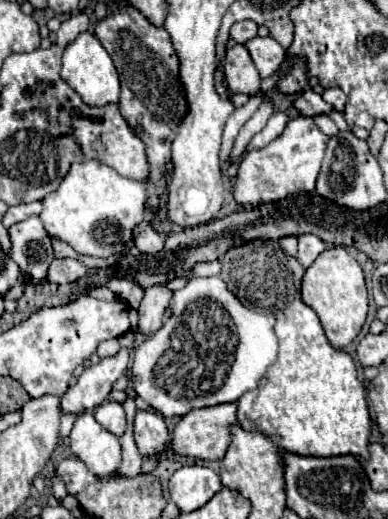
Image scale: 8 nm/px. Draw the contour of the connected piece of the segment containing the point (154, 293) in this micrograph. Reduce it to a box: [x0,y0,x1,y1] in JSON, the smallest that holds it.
[138,286,172,334]

